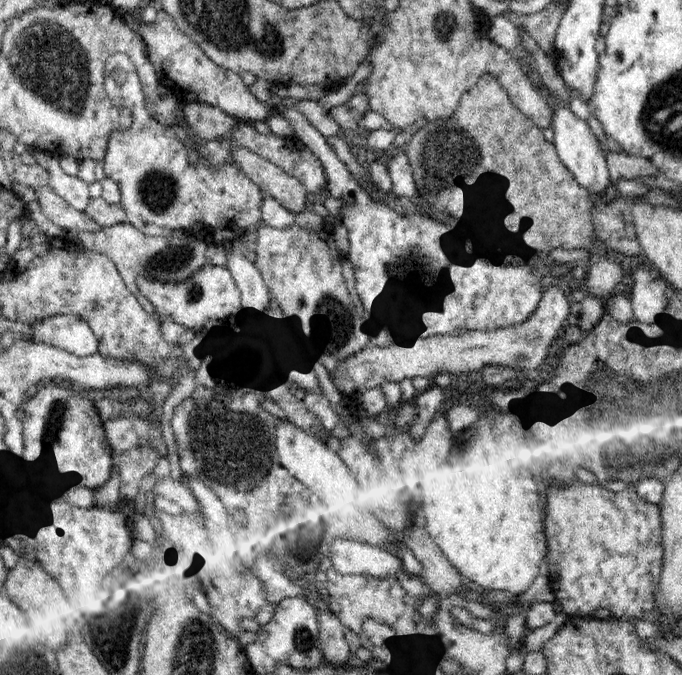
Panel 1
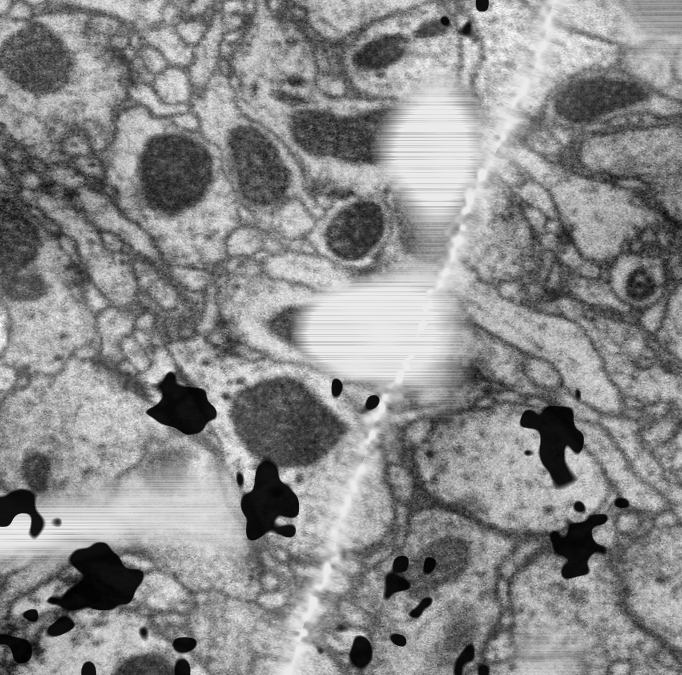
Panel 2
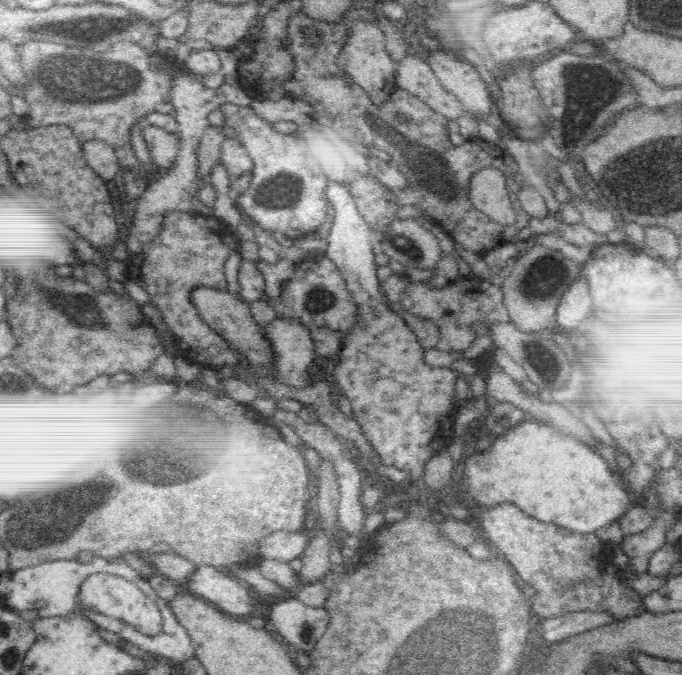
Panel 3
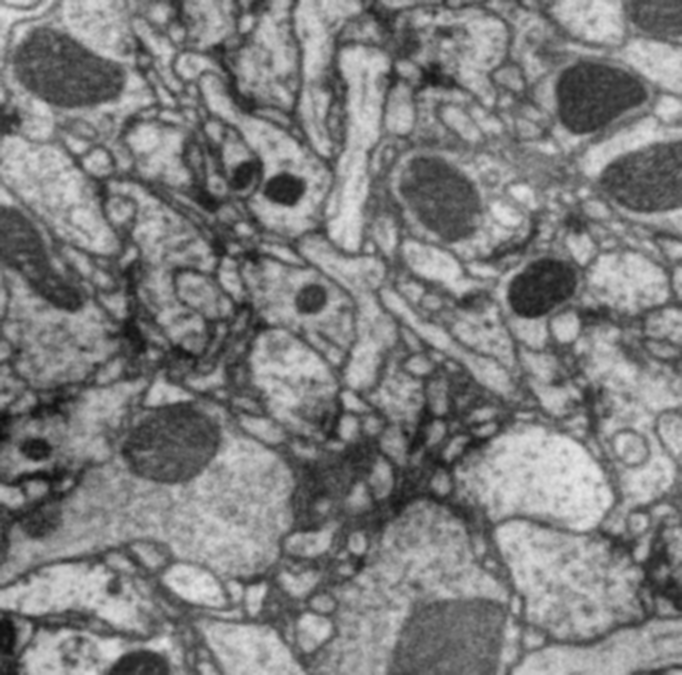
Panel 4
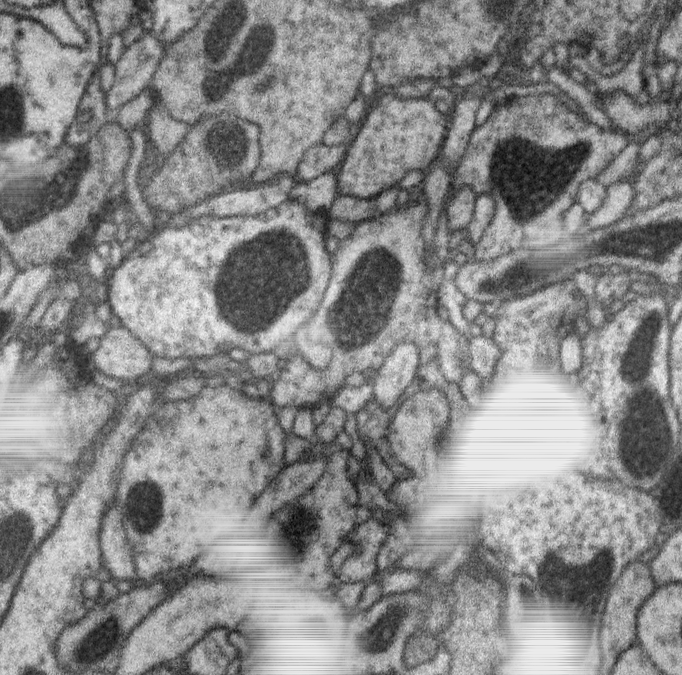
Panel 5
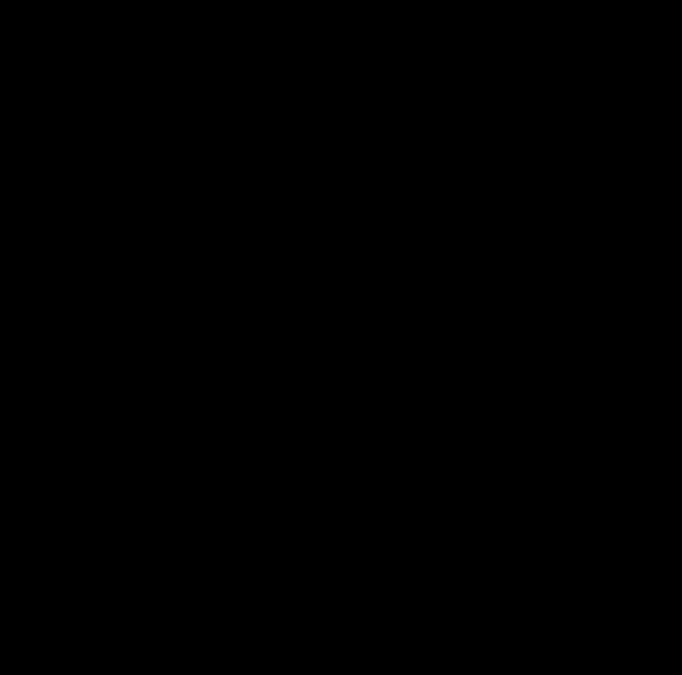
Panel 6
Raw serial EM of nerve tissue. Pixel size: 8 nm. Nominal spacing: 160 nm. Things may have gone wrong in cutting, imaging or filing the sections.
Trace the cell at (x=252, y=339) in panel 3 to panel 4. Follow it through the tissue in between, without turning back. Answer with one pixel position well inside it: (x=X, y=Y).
(x=201, y=291)

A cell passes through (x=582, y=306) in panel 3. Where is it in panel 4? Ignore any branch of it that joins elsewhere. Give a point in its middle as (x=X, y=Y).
(x=565, y=327)

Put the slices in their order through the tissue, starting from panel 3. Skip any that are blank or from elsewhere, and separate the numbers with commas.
3, 4, 1, 2, 5

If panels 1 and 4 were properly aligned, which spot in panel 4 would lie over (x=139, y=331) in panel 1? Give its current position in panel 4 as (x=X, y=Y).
(x=322, y=129)

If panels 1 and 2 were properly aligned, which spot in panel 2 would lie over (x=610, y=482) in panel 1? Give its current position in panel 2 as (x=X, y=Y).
(x=507, y=597)

